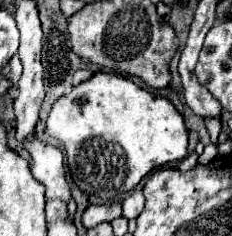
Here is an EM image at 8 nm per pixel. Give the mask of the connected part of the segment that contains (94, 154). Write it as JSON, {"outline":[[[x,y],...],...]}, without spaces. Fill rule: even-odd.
{"outline":[[[96,73],[88,81],[76,85],[64,99],[58,99],[50,111],[46,133],[64,143],[74,183],[84,193],[102,199],[114,199],[116,195],[132,191],[152,169],[188,155],[188,129],[172,101],[156,97],[134,81],[114,73]]]}

